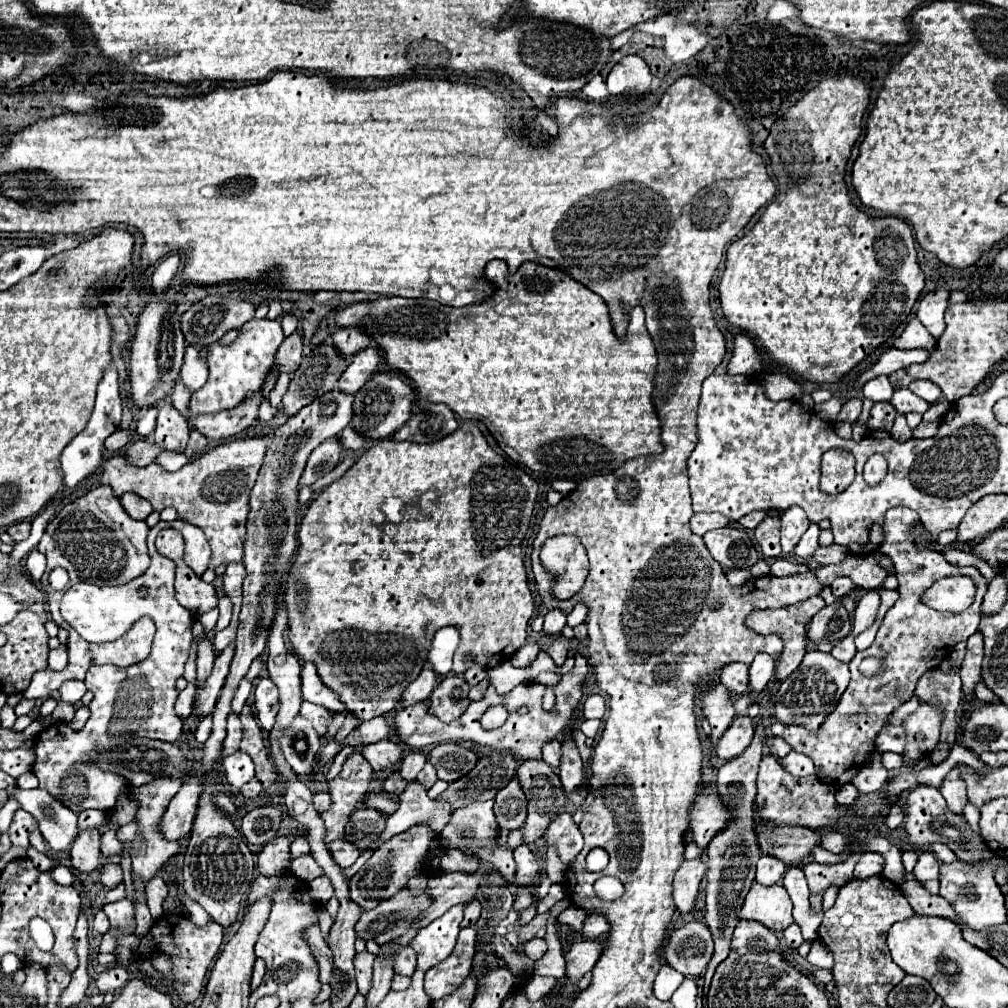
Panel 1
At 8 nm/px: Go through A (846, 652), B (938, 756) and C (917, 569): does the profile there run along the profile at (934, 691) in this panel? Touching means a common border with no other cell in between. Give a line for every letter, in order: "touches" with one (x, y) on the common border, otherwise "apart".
A: apart
B: touches (946, 742)
C: touches (923, 675)

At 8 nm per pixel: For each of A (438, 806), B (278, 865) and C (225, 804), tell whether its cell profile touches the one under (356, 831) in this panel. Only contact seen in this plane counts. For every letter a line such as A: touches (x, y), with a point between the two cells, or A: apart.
A: touches (378, 836)
B: apart
C: apart

